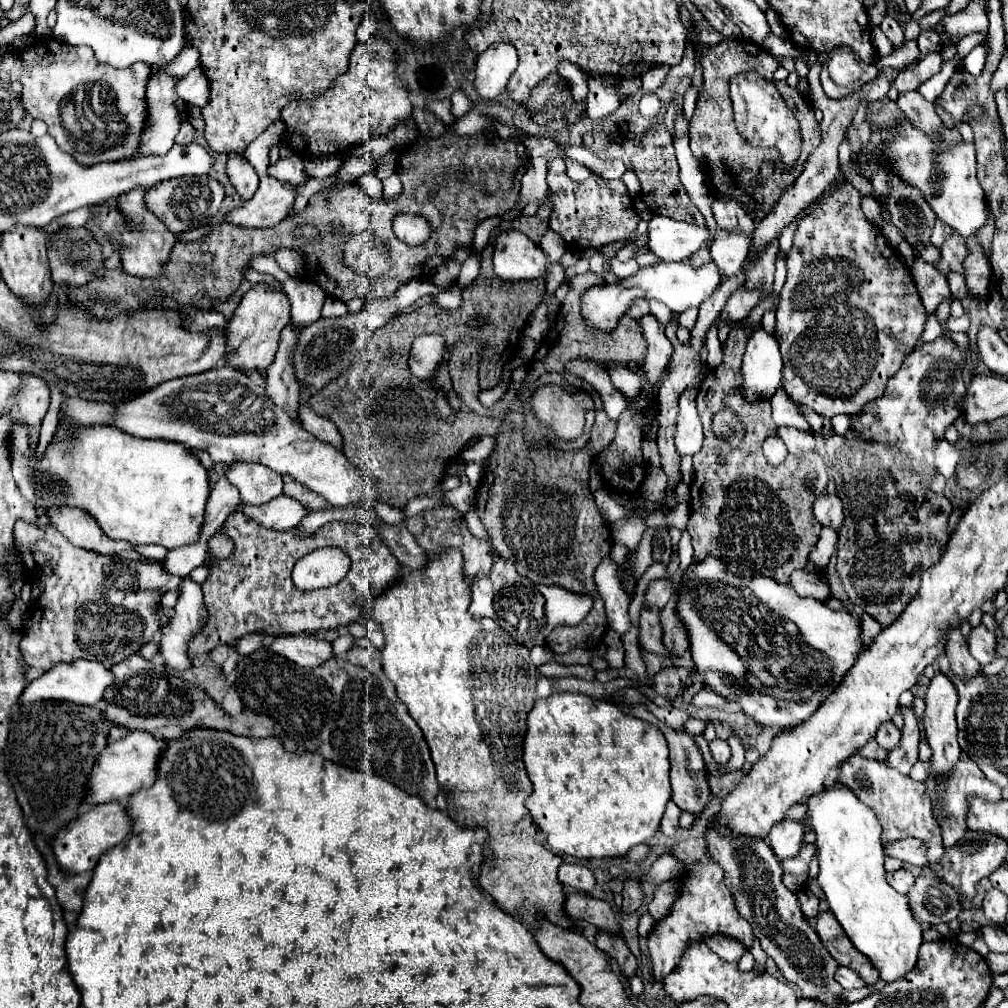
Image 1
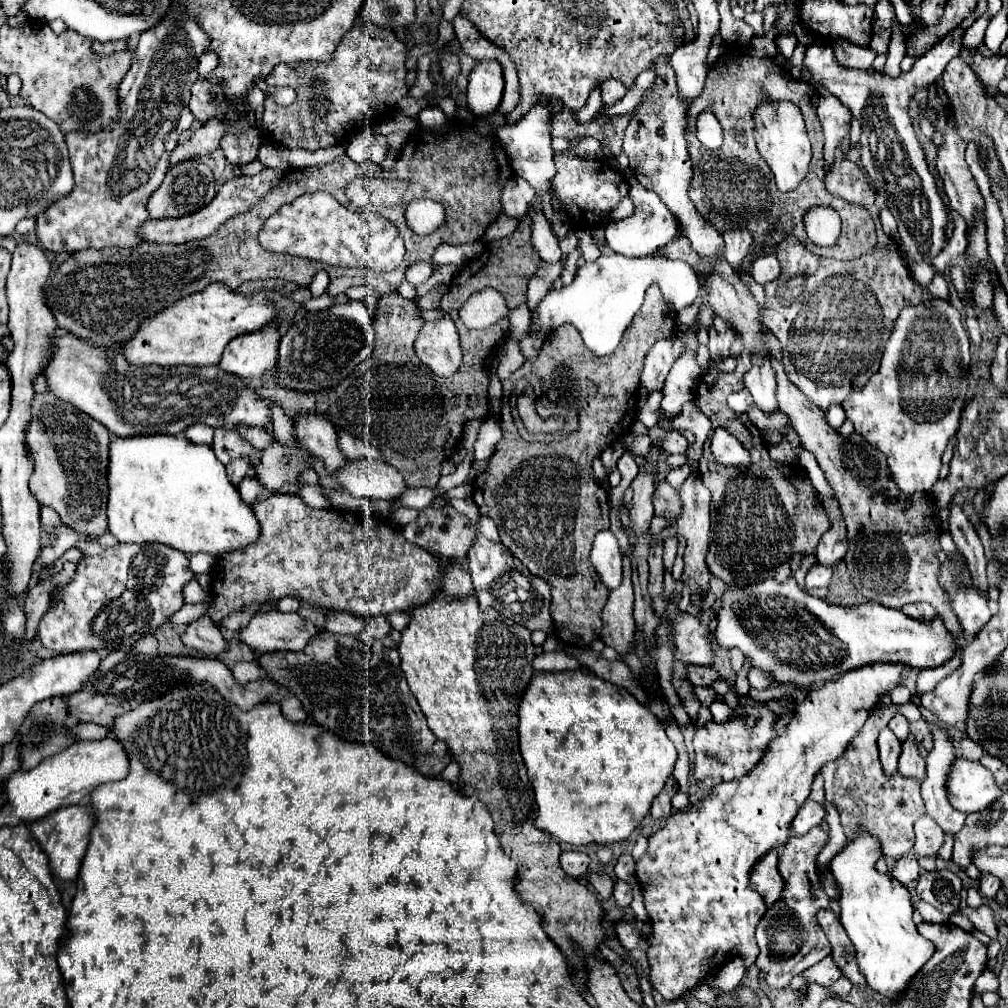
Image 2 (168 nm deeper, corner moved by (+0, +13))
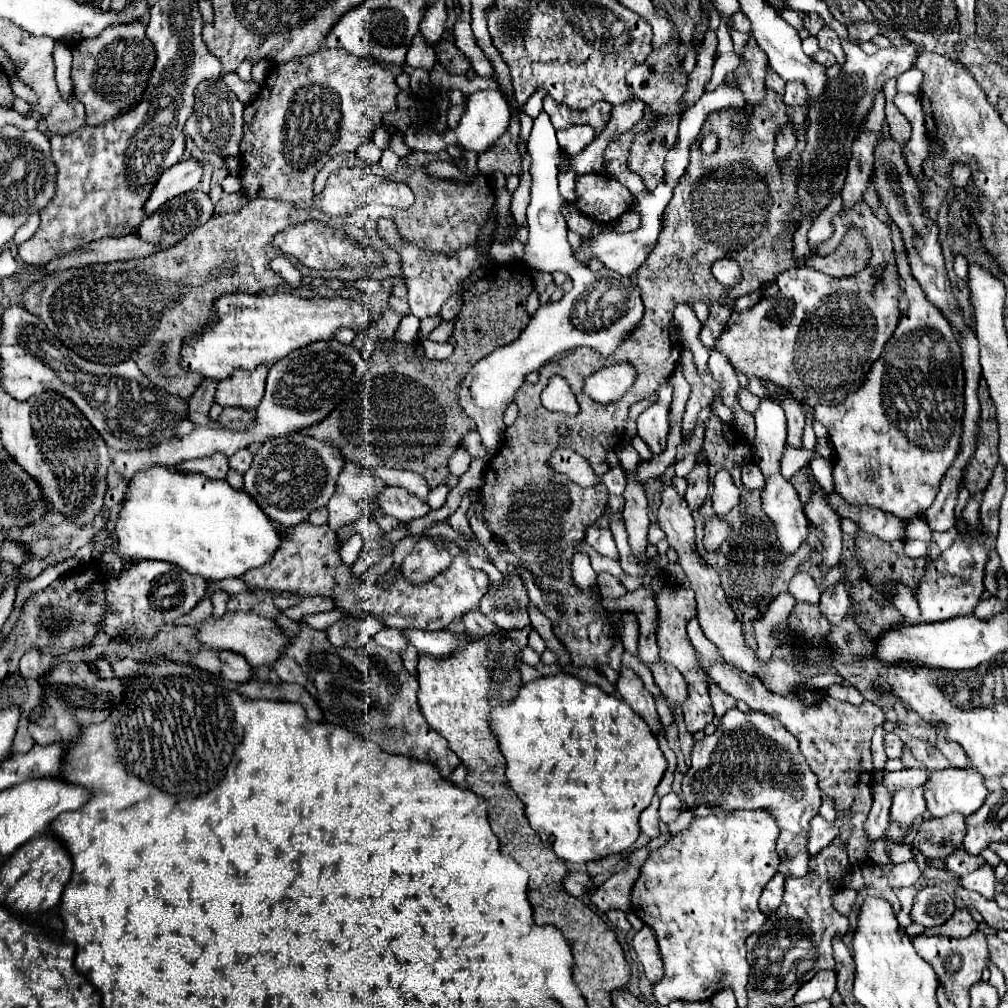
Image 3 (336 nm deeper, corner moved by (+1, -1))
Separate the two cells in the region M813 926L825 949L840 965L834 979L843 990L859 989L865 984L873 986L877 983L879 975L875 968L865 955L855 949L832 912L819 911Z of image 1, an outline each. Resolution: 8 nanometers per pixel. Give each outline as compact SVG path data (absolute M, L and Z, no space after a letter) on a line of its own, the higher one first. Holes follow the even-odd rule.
M819 911L813 926L821 943L837 964L851 968L859 978L863 979L864 984L873 986L877 983L879 975L875 968L871 966L871 962L868 962L865 955L855 949L832 912Z
M843 966L837 968L834 979L843 990L859 989L865 985L863 979L859 978L859 975L856 975L855 971Z

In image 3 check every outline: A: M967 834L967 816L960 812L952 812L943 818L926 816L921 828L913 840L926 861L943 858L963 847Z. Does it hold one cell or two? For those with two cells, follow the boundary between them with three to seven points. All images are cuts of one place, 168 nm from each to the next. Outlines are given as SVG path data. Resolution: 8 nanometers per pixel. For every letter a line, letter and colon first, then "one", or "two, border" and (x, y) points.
A: one

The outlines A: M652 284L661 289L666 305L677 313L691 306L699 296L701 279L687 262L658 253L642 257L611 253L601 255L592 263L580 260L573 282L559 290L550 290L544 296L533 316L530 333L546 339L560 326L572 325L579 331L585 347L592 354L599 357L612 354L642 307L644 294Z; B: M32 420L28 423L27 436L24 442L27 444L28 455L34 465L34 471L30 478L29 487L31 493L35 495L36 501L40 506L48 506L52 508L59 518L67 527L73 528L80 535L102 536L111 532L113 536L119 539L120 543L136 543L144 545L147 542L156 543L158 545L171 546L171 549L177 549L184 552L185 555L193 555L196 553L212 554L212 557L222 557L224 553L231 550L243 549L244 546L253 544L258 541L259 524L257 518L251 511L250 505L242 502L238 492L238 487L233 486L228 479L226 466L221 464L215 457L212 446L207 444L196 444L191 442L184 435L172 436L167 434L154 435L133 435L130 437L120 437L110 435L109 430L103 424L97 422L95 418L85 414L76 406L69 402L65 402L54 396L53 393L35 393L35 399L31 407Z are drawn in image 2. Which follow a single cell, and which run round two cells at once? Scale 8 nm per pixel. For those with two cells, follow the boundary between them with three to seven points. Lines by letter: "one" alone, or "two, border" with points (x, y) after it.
A: one
B: two, border (110, 435), (106, 465), (107, 496), (104, 500), (109, 531)

